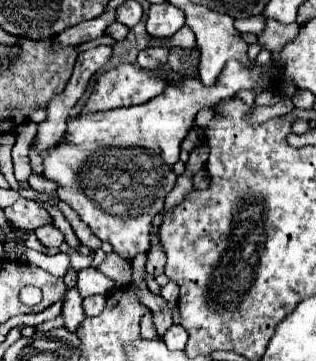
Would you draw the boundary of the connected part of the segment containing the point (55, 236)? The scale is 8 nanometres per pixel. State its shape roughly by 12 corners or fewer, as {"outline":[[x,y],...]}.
{"outline":[[54,223],[40,225],[36,233],[44,247],[60,247],[64,235]]}

